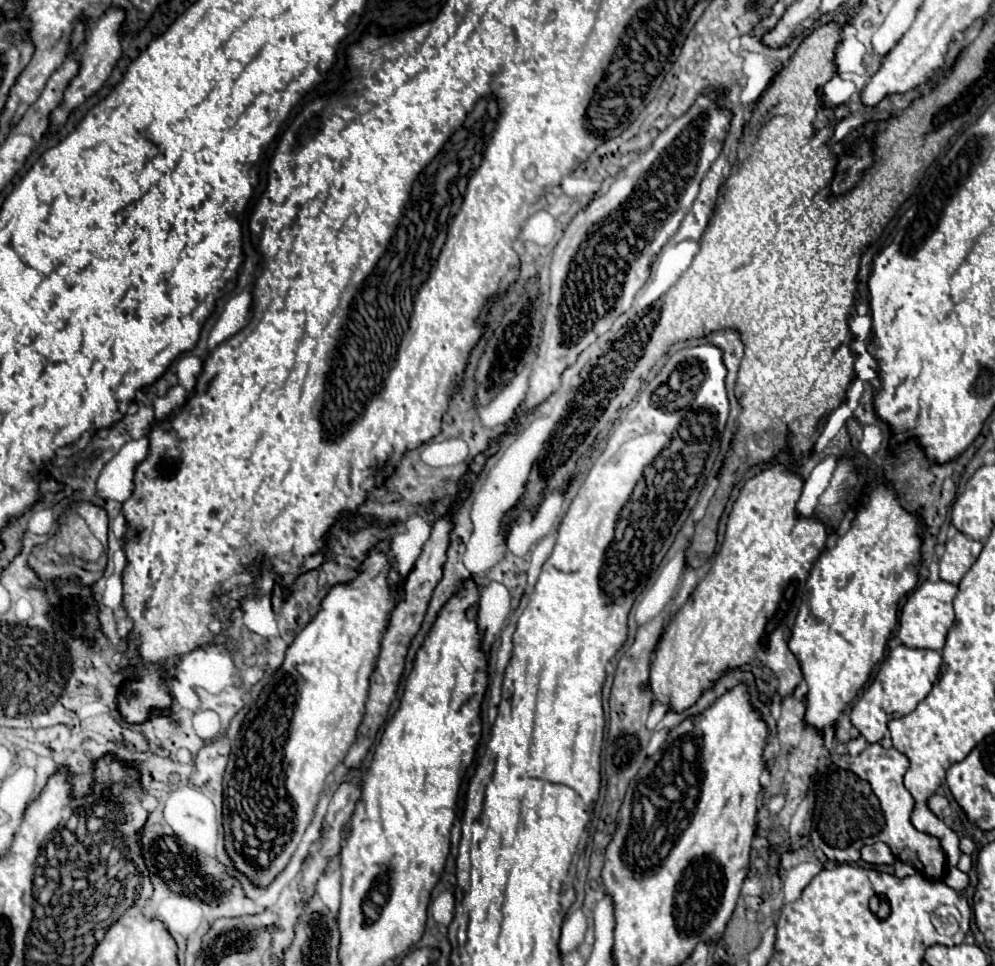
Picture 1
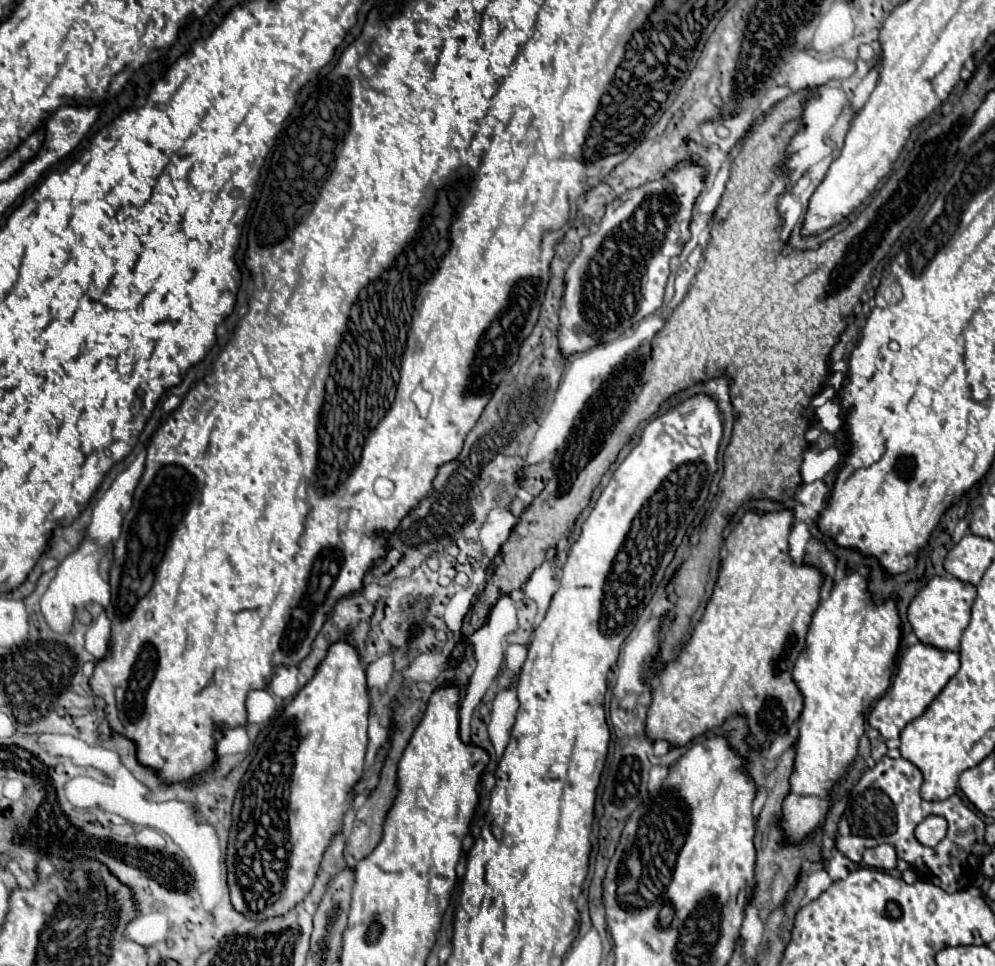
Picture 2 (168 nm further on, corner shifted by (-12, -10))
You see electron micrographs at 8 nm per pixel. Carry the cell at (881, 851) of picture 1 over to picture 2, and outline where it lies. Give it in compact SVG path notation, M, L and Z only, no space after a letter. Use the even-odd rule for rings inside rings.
M882 844L876 848L870 848L864 852L862 862L870 868L878 868L878 870L894 870L896 868L896 850L894 846Z

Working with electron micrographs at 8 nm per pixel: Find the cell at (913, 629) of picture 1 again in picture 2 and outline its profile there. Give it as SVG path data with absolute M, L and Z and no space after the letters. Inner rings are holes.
M934 576L910 602L908 606L908 622L916 638L922 644L934 646L944 652L956 652L960 648L962 632L970 622L970 606L976 598L976 588L972 584L960 582L950 576Z

